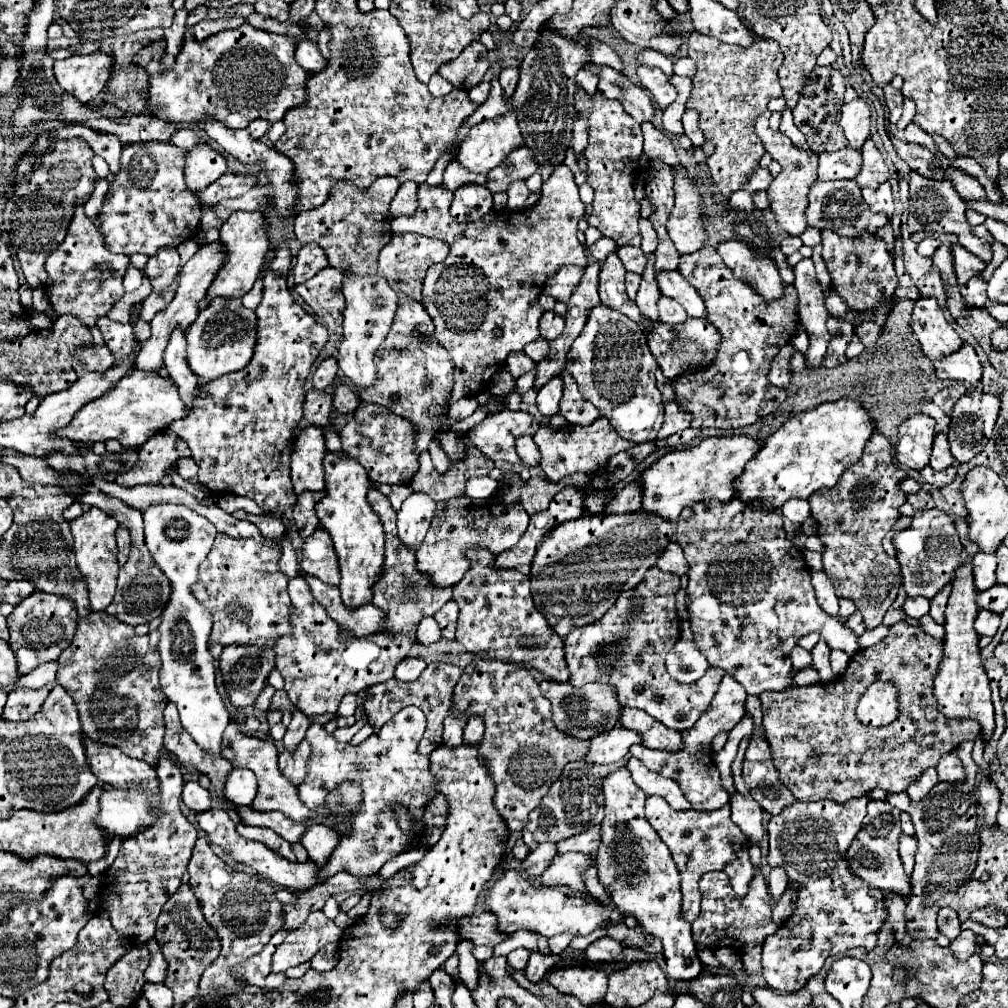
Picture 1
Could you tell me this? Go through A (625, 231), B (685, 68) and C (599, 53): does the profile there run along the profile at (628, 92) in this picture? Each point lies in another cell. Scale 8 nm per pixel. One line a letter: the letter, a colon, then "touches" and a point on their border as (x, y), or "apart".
A: touches (621, 105)
B: apart
C: touches (609, 67)

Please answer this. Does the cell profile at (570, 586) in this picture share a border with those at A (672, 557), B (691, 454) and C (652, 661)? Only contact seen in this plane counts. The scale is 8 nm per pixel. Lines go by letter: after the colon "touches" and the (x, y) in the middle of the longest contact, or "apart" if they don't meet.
A: touches (662, 553)
B: touches (657, 516)
C: touches (613, 604)

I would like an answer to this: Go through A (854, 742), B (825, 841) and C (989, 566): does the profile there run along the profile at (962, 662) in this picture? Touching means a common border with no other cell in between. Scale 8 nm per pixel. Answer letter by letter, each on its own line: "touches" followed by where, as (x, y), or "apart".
A: touches (936, 699)
B: apart
C: touches (972, 576)

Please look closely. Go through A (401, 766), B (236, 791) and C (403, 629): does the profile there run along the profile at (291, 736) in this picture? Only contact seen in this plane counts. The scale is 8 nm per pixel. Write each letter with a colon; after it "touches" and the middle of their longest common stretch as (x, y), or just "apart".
A: touches (307, 730)
B: apart
C: touches (302, 711)

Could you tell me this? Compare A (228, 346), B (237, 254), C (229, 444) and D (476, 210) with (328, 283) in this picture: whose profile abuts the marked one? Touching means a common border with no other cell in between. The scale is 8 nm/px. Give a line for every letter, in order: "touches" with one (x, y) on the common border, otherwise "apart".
A: apart
B: apart
C: touches (322, 324)
D: apart

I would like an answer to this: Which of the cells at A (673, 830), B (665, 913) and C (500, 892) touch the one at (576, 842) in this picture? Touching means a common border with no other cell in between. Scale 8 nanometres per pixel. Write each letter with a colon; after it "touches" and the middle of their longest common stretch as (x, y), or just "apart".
A: apart
B: touches (600, 839)
C: apart

